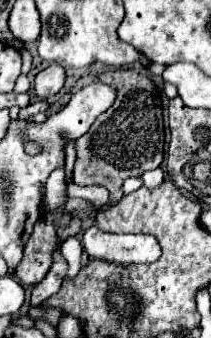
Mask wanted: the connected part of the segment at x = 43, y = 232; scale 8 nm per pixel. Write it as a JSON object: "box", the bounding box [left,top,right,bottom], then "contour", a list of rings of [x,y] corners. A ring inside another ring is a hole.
{"box":[16,214,58,284],"contour":[[[46,214],[42,216],[42,222],[34,228],[34,234],[30,236],[30,242],[26,244],[24,258],[20,266],[16,268],[16,276],[22,284],[38,284],[54,262],[54,252],[58,250],[58,234],[52,224],[52,218]]]}

